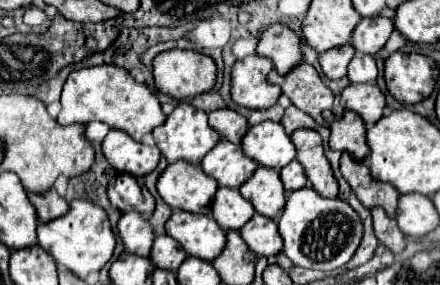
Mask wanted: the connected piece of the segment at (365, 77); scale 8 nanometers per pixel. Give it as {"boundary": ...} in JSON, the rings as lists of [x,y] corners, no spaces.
{"boundary":[[[367,54],[353,56],[353,60],[349,62],[349,68],[347,68],[347,78],[353,84],[375,82],[375,78],[377,78],[377,66],[375,66],[373,56],[367,56]]]}

